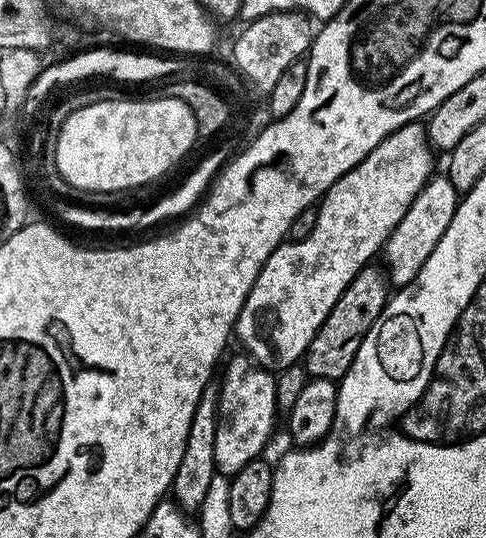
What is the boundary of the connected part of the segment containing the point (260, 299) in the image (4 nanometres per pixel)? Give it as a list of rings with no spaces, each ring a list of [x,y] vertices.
[[[404,124],[325,191],[317,208],[315,230],[306,240],[289,240],[277,247],[243,302],[235,336],[241,339],[250,360],[263,368],[280,370],[304,357],[311,338],[323,326],[323,318],[339,302],[339,294],[373,255],[384,249],[419,190],[434,175],[433,156],[426,125]]]

